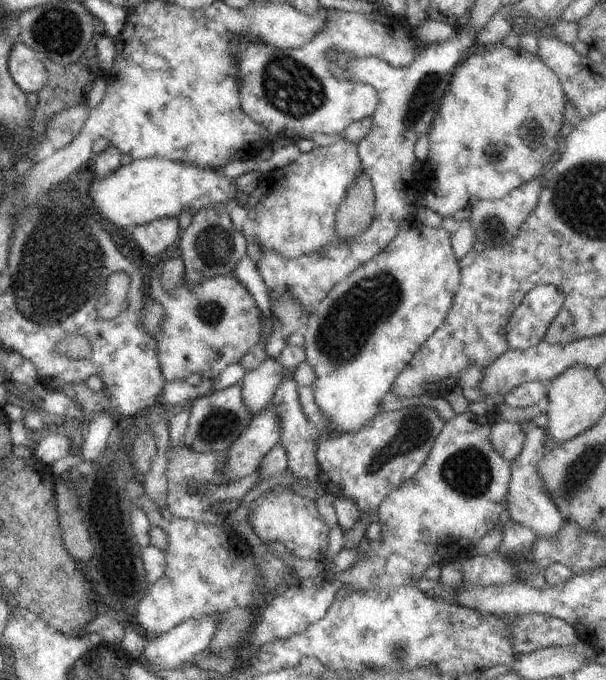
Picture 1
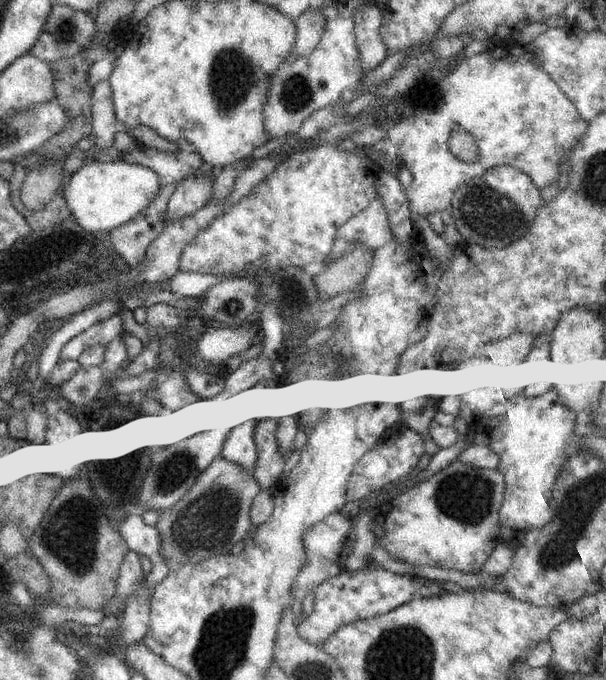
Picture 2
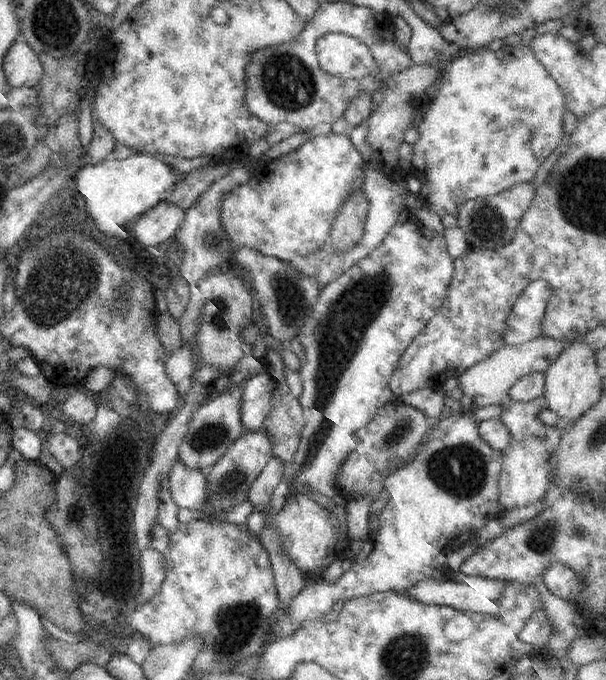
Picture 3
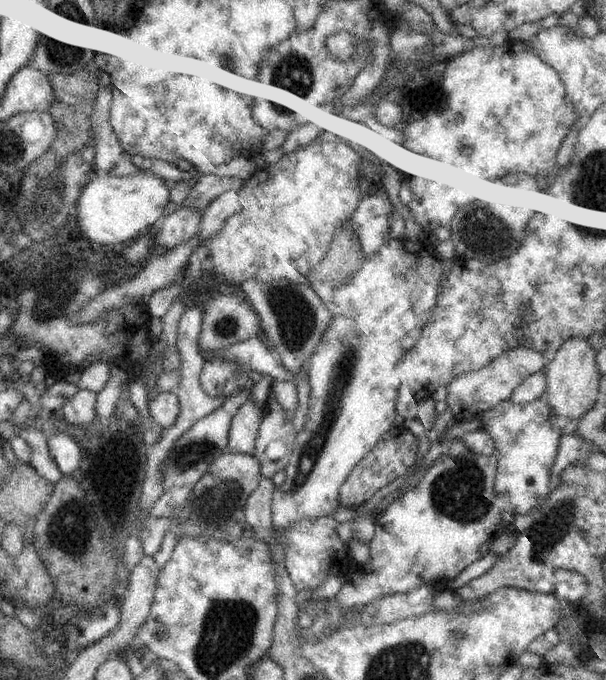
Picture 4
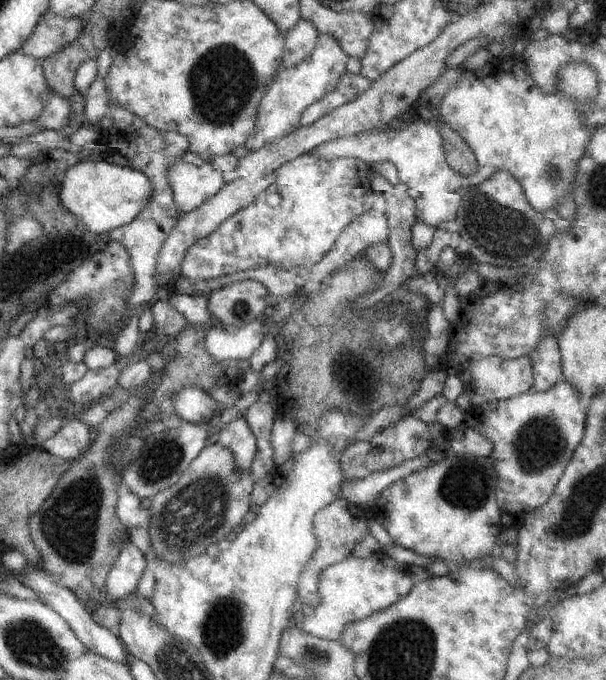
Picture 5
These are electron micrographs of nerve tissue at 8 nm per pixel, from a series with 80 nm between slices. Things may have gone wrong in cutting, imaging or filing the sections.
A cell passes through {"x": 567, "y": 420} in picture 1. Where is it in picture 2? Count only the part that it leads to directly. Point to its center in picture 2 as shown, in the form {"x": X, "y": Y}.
{"x": 577, "y": 347}

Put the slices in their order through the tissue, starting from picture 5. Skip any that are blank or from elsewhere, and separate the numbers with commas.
5, 2, 4, 3, 1

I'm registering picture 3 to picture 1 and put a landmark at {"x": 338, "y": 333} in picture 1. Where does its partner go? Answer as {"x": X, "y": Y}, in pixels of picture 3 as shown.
{"x": 333, "y": 328}

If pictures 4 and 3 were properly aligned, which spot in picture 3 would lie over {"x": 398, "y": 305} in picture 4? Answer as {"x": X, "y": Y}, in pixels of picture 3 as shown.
{"x": 402, "y": 293}

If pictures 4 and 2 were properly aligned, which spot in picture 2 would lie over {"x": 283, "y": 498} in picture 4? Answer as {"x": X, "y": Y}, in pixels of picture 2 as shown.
{"x": 286, "y": 499}

